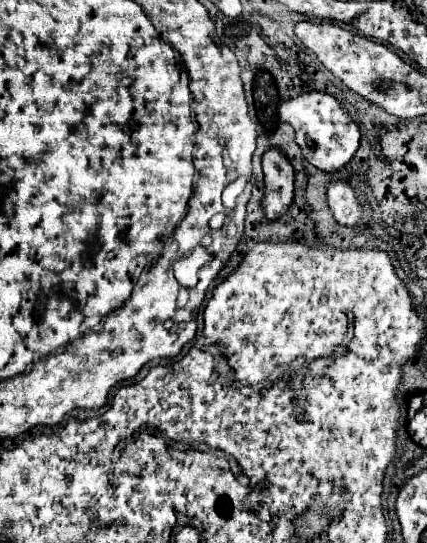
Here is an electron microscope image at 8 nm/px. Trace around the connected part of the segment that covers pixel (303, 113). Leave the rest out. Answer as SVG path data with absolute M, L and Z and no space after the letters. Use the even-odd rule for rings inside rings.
M306 92L294 100L288 100L280 106L280 118L294 126L296 144L302 148L304 158L324 172L334 172L342 168L360 146L360 128L344 112L340 100L324 92Z

